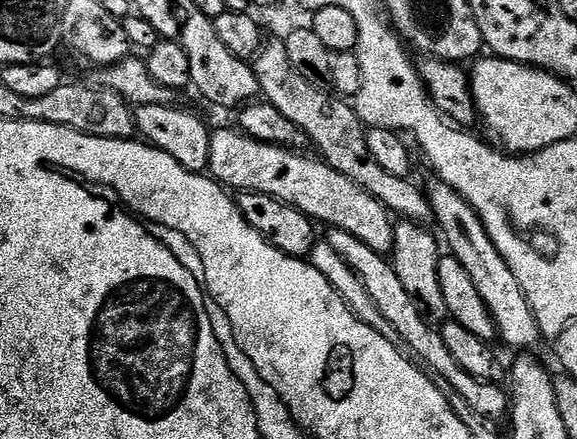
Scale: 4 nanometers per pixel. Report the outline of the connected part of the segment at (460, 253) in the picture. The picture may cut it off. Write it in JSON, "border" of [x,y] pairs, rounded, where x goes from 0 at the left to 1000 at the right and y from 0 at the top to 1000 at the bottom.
{"border":[[[757,410],[747,412],[747,424],[738,433],[738,453],[745,460],[745,472],[752,483],[750,499],[759,506],[757,522],[766,522],[764,540],[773,540],[771,558],[780,558],[778,576],[811,617],[811,629],[818,629],[818,647],[825,647],[825,665],[832,665],[832,683],[846,692],[846,711],[856,731],[856,747],[861,768],[872,770],[884,788],[893,788],[893,800],[919,802],[925,786],[936,779],[936,754],[932,731],[908,674],[908,656],[901,638],[880,610],[873,583],[860,574],[860,556],[846,538],[839,510],[832,501],[828,485],[776,419]]]}

